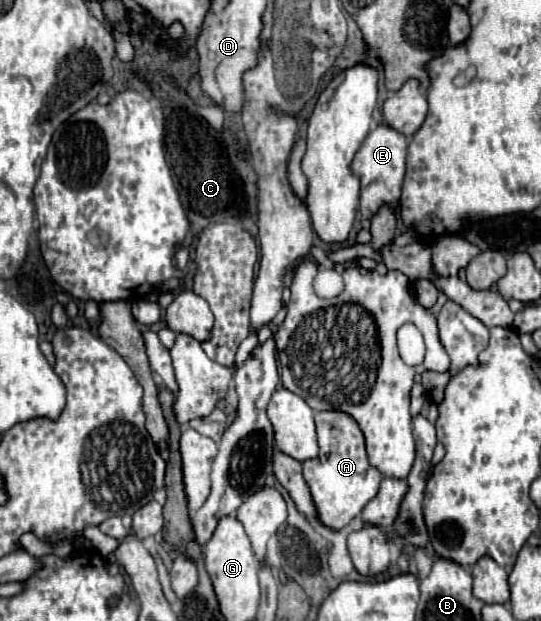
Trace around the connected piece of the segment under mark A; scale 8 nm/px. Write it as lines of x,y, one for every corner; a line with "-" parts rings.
323,410
315,412
315,424
319,456
315,460
303,462
303,476
311,488
319,520
333,530
341,530
351,518
359,516
363,506
377,494
383,476
367,462
365,438
353,416
341,410

